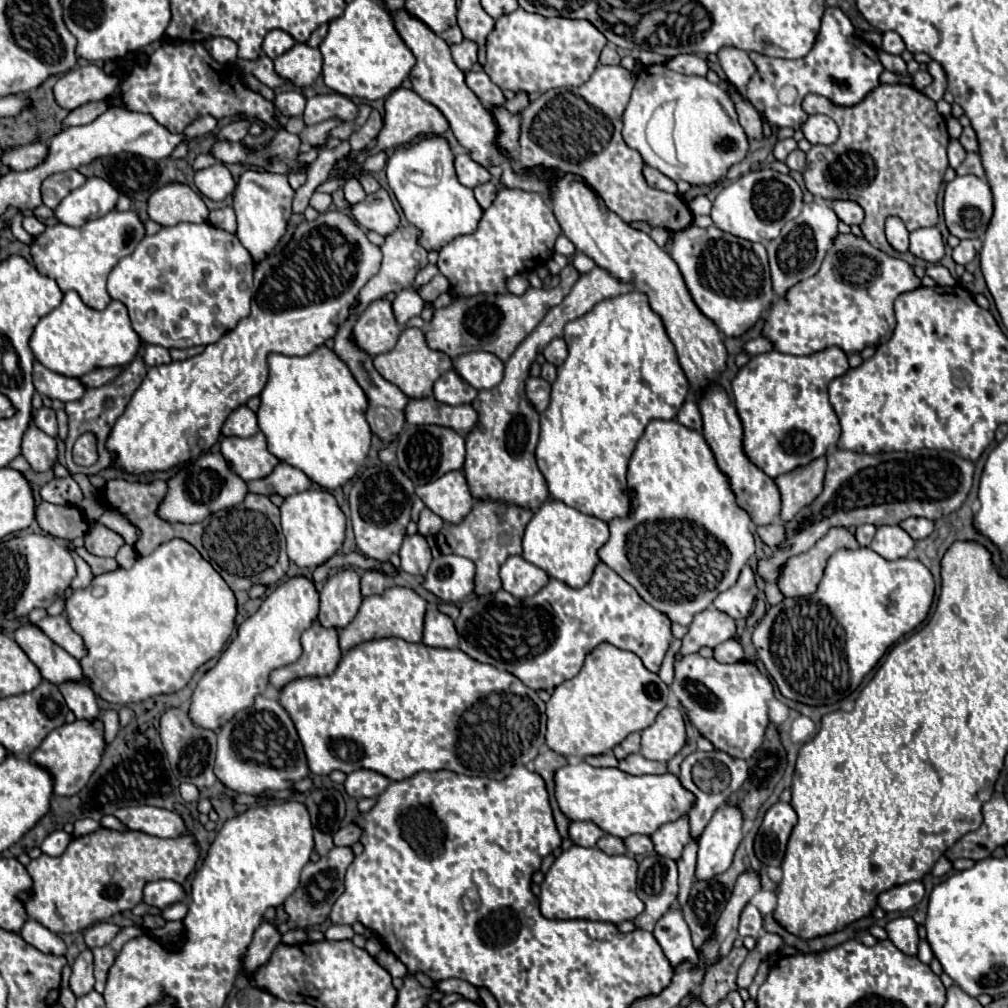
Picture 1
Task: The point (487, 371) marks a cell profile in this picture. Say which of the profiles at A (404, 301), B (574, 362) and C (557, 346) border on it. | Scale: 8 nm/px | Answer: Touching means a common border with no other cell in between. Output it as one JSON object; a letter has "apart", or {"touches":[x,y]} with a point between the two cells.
{"A":"apart","B":"apart","C":"apart"}

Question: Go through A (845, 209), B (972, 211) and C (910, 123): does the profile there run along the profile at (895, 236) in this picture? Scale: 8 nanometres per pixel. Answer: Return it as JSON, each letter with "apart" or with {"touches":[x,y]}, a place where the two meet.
{"A":"apart","B":"apart","C":{"touches":[884,229]}}

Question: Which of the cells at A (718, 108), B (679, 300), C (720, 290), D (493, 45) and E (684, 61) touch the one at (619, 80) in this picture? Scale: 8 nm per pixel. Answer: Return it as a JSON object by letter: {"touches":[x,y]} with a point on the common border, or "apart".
{"A":{"touches":[622,125]},"B":{"touches":[586,184]},"C":{"touches":[683,228]},"D":{"touches":[570,85]},"E":"apart"}

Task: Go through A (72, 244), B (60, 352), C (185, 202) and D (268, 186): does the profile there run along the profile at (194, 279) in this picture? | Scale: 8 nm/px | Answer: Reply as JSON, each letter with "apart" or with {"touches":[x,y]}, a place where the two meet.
{"A":{"touches":[116,264]},"B":{"touches":[129,319]},"C":{"touches":[185,221]},"D":{"touches":[244,247]}}

